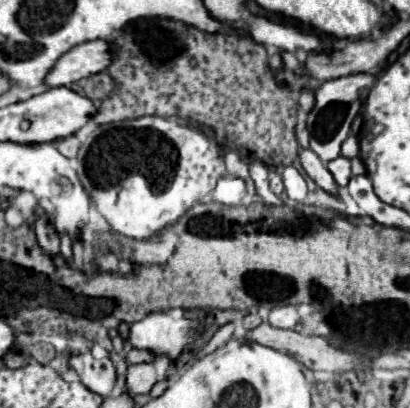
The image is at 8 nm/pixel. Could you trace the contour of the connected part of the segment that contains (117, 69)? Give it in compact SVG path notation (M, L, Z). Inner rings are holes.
M170 18L156 20L136 20L128 24L114 40L114 62L108 68L108 74L118 82L118 88L102 100L104 104L98 108L94 120L98 124L118 122L126 118L140 116L160 116L170 118L178 116L182 120L200 122L216 132L218 140L226 138L226 148L238 152L240 160L252 164L254 160L262 160L268 166L290 166L298 156L298 142L294 136L296 126L296 110L298 104L292 98L292 92L286 86L276 82L276 72L282 68L280 54L268 58L268 52L258 42L252 42L248 34L232 34L232 32L216 32L208 34L194 26L188 26ZM244 110L252 110L252 116L244 118Z

